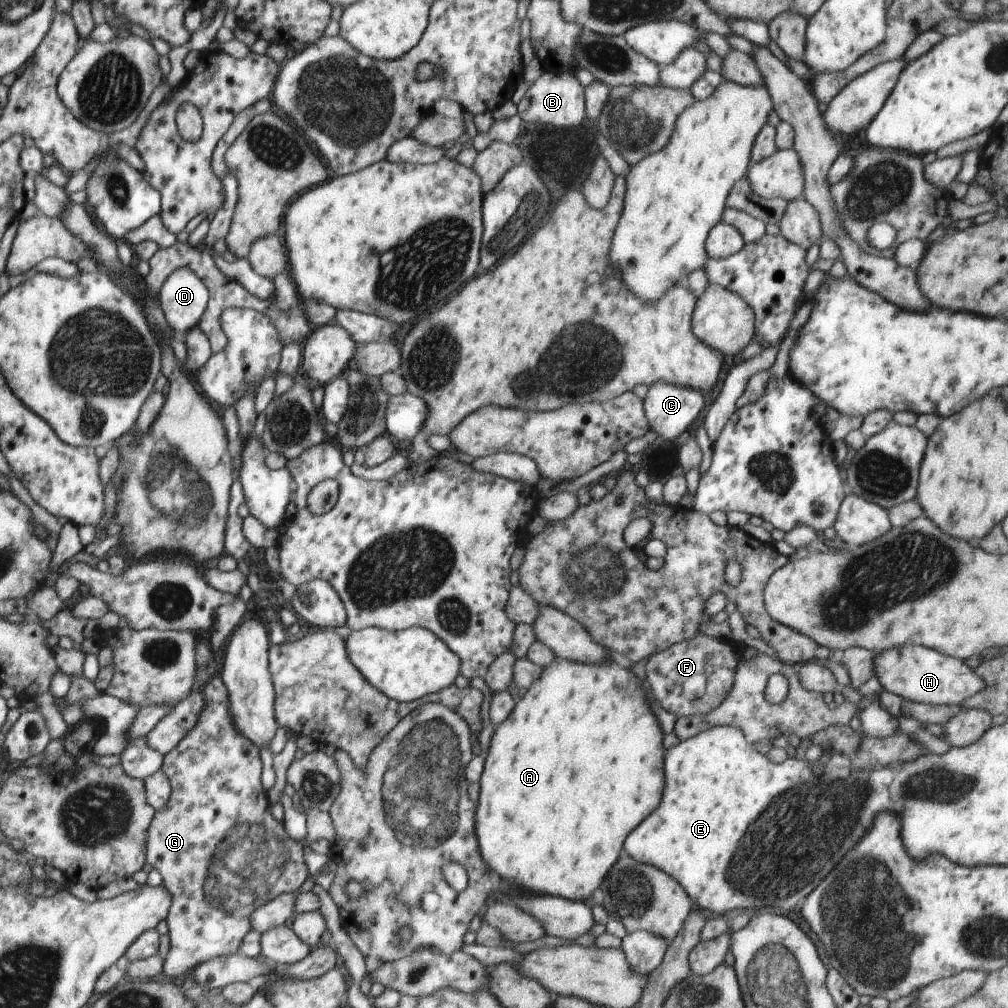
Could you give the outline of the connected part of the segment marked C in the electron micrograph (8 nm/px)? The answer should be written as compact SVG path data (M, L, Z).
M664 381L652 383L643 400L643 409L649 422L649 428L659 434L659 441L669 441L677 438L682 432L687 434L688 428L704 410L705 394L692 387L673 385Z

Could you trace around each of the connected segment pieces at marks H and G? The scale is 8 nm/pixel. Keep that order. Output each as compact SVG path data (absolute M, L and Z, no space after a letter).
M904 645L876 653L873 669L883 688L902 696L906 702L948 705L959 710L963 701L985 687L983 679L961 659L940 654L925 646Z
M220 677L214 678L206 685L202 694L205 696L207 709L203 710L203 716L199 718L198 725L170 753L163 755L161 769L170 779L171 797L168 799L167 805L158 811L154 822L150 826L147 852L148 864L160 872L163 878L162 885L171 891L172 898L174 899L174 904L171 905L170 912L166 918L171 946L166 959L163 961L163 972L168 980L174 980L178 983L189 978L191 970L204 961L210 961L216 957L229 957L238 954L243 938L252 930L251 914L281 894L298 893L300 886L309 877L309 870L304 862L302 842L289 837L286 829L284 829L284 822L280 822L274 818L267 791L264 790L260 781L262 761L260 760L260 752L258 752L259 748L253 745L253 742L248 737L245 737L236 730L231 715L230 695L223 679Z

